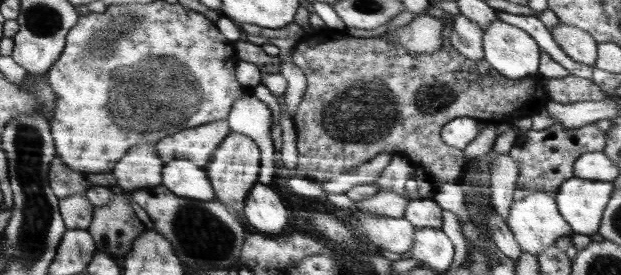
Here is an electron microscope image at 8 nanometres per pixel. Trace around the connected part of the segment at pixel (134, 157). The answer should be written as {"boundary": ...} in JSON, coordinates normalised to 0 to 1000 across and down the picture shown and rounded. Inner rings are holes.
{"boundary":[[[221,527],[179,622],[198,702],[261,665],[264,593],[243,527]]]}

